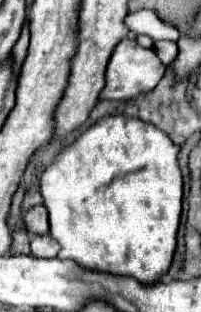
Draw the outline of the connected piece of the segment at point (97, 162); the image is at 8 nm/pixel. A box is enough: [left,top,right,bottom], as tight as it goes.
[41,116,183,284]

